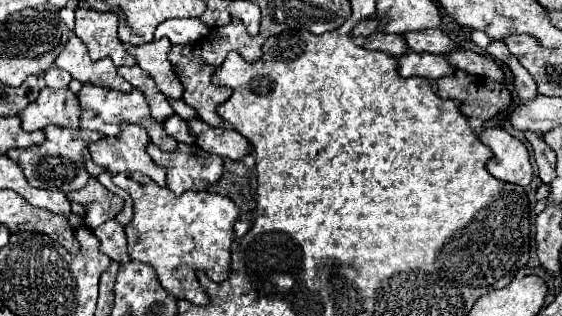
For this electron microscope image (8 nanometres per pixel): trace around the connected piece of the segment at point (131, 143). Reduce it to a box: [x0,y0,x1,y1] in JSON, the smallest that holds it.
[90,125,166,187]

